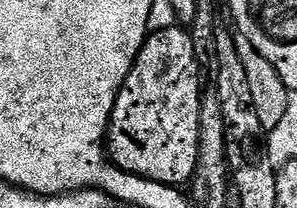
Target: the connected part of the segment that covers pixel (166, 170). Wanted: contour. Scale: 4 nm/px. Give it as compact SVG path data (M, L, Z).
M178 25L148 33L111 113L105 139L110 161L127 174L186 187L197 168L200 116L201 75L190 33Z

